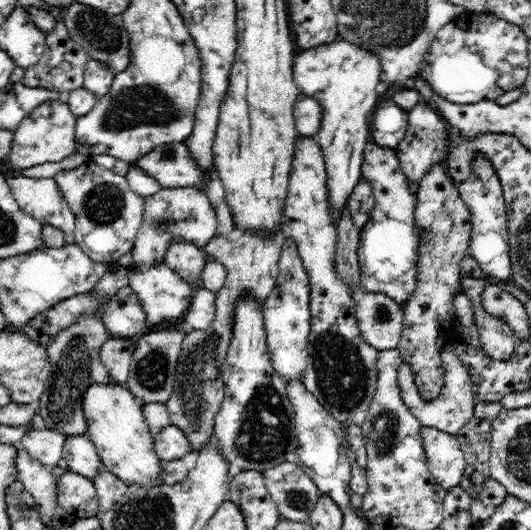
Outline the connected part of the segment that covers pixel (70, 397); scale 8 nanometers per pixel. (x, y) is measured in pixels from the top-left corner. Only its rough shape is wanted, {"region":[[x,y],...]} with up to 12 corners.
{"region":[[102,312],[80,314],[46,348],[51,376],[35,406],[46,428],[89,436],[92,384],[112,381],[99,355]]}

